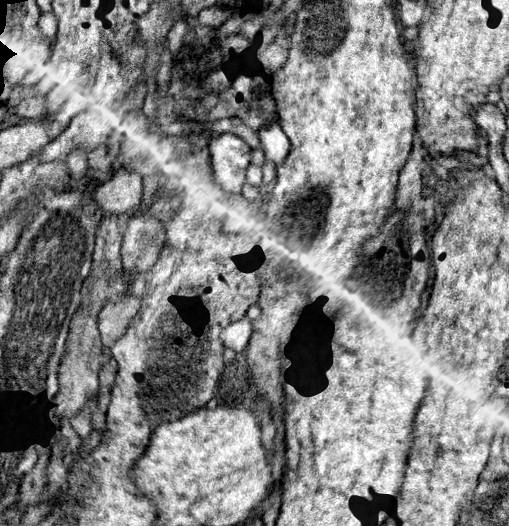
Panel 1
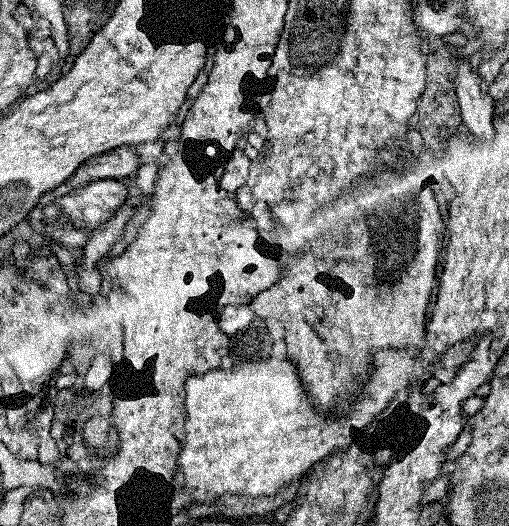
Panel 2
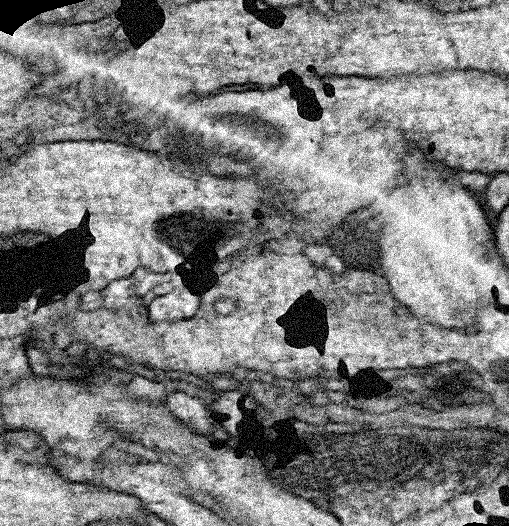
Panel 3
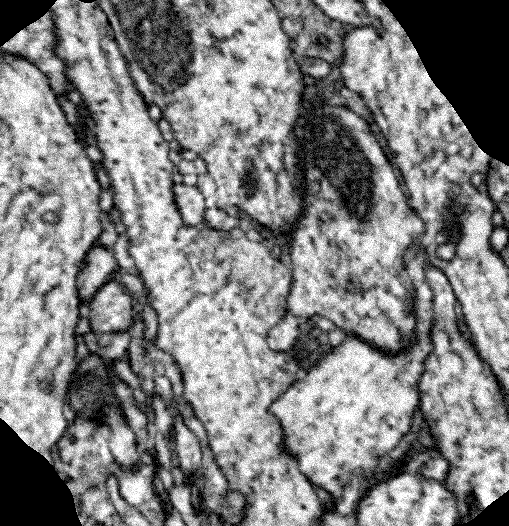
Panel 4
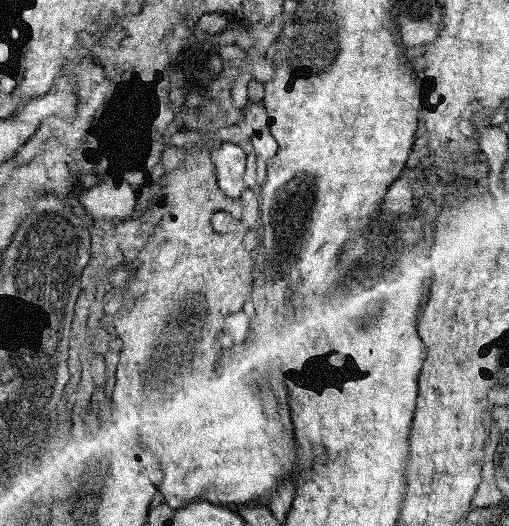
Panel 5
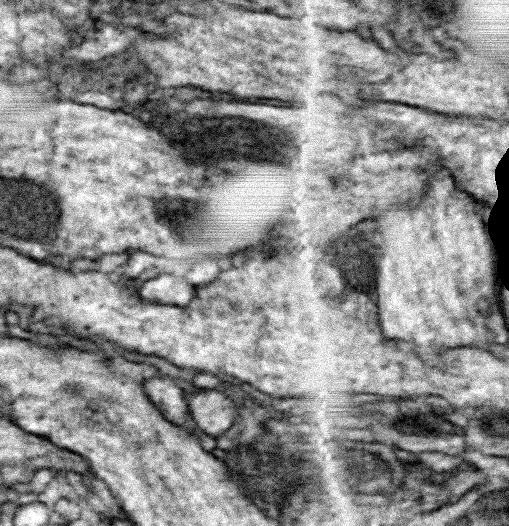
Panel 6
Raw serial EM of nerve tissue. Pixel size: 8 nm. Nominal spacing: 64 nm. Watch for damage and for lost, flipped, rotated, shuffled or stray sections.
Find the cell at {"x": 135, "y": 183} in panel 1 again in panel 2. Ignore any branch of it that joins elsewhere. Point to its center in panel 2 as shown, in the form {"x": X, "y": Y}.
{"x": 87, "y": 208}

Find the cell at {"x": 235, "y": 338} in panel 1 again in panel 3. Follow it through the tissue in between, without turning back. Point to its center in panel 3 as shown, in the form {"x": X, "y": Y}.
{"x": 316, "y": 253}

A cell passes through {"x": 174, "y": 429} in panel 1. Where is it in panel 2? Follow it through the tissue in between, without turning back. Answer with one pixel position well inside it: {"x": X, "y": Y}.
{"x": 253, "y": 434}

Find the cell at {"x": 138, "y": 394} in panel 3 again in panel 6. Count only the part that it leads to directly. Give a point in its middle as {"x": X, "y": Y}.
{"x": 142, "y": 371}

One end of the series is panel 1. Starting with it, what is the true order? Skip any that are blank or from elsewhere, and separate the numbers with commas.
1, 5, 3, 6, 4, 2

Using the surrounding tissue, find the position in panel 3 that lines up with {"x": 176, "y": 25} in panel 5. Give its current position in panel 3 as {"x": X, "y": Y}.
{"x": 49, "y": 394}

